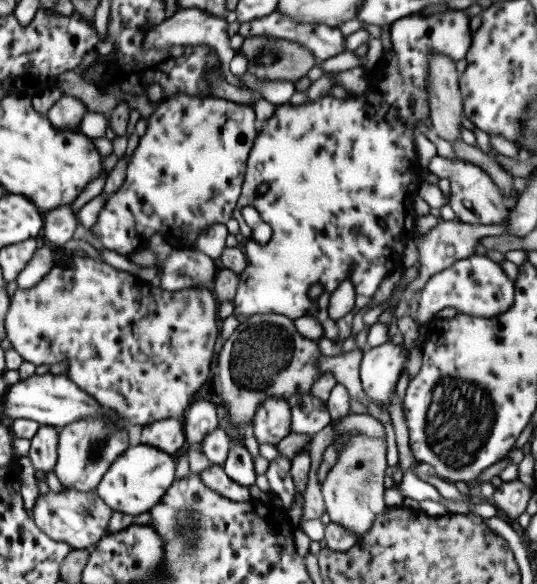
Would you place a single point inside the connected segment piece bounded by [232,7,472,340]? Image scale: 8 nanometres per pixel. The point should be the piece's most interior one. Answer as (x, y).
(333, 166)

